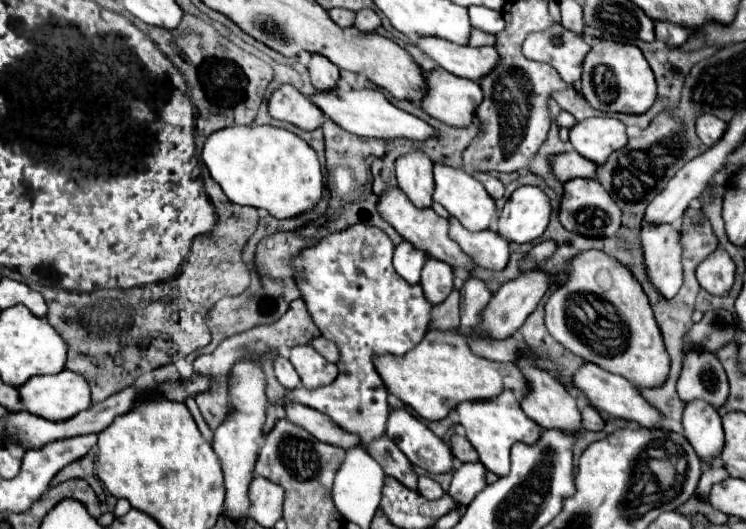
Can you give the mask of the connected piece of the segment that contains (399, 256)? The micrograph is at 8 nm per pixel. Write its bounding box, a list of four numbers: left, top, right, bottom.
[393,240,427,284]

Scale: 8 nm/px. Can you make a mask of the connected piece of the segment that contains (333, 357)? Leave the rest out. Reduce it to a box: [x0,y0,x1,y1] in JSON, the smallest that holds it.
[311,336,339,362]

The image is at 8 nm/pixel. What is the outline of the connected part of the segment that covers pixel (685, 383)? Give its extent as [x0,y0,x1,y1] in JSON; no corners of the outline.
[677,348,729,408]

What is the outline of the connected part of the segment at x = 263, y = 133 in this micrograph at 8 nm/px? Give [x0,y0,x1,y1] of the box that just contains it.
[203,124,325,220]

